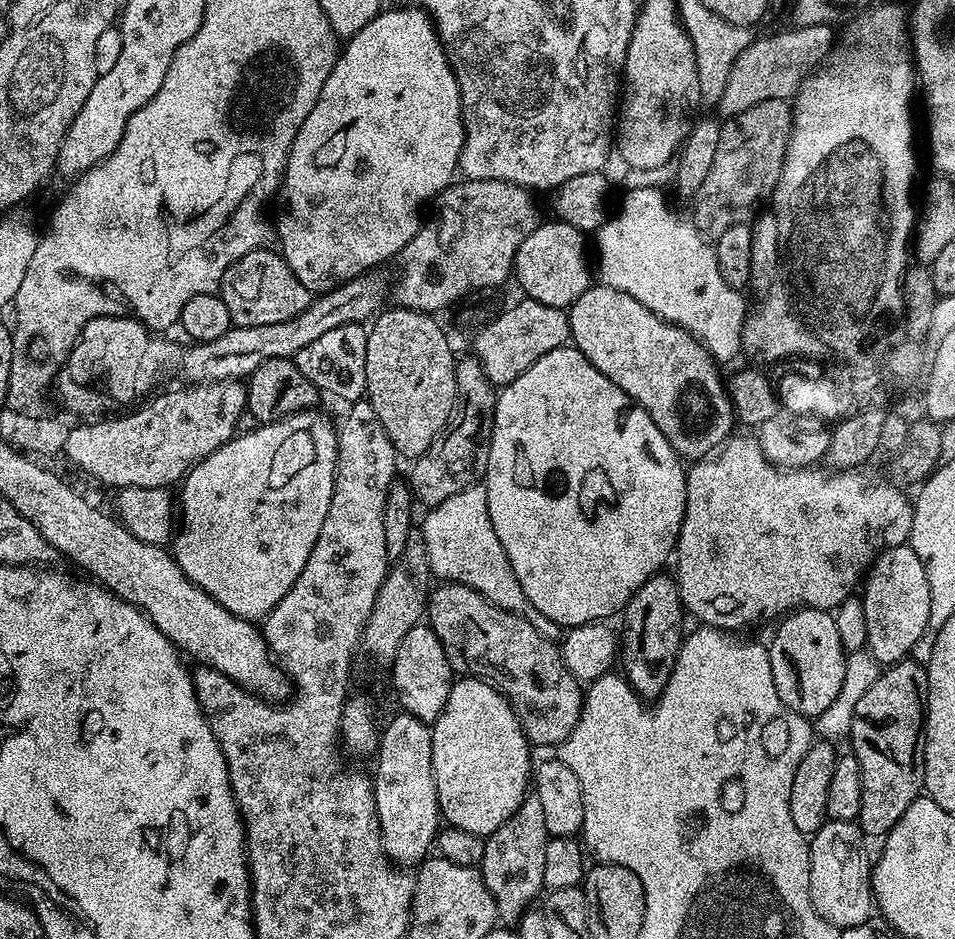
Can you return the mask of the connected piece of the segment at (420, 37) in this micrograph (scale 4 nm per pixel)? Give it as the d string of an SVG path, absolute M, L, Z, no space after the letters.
M405 6L381 10L379 14L358 34L347 37L345 46L337 55L334 66L322 86L322 94L318 94L318 102L314 102L314 110L306 114L306 122L298 130L288 155L288 165L284 167L284 178L280 182L276 204L276 236L280 239L278 251L285 262L289 264L294 277L306 286L306 290L313 294L329 292L337 284L345 284L356 276L379 269L388 259L399 257L400 252L418 234L422 227L420 207L440 195L440 192L453 183L458 172L461 148L464 145L464 120L460 116L460 87L454 78L452 68L448 65L448 55L440 44L440 36L436 33L436 26L432 17L420 8Z

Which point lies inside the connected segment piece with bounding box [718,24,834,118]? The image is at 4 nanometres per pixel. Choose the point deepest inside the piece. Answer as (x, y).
(773, 68)

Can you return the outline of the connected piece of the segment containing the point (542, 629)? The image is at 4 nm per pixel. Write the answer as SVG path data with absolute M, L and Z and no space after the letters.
M477 482L466 490L458 490L458 494L450 494L446 502L431 505L425 512L428 513L424 516L424 525L419 525L418 530L424 539L432 576L437 581L472 588L494 606L526 618L526 622L530 622L530 626L547 640L557 639L557 624L550 622L546 614L534 610L522 586L518 586L518 578L514 578L506 550L502 550L498 534L494 534L494 522L490 522L488 490L483 483Z

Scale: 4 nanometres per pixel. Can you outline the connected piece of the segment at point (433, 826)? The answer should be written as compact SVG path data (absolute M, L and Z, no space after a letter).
M408 712L399 715L380 732L372 789L384 853L393 865L416 866L433 851L442 817L432 769L432 729Z

